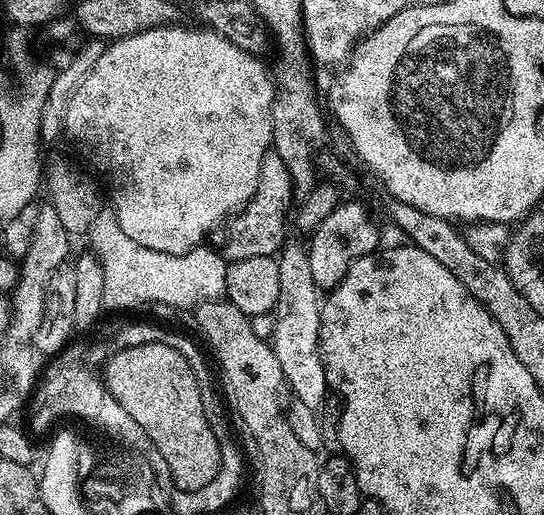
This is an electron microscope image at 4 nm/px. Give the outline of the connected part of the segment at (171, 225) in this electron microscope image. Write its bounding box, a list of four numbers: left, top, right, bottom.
[64,24,275,254]

